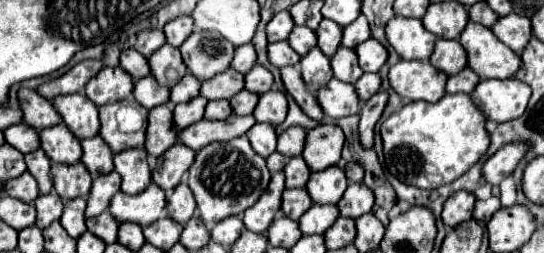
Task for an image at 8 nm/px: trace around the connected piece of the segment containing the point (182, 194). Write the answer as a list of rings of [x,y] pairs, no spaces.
[[[185,183],[177,185],[177,189],[167,197],[167,213],[171,219],[175,219],[181,225],[185,225],[189,217],[193,217],[195,199],[193,199],[193,191],[189,189],[189,185]]]

